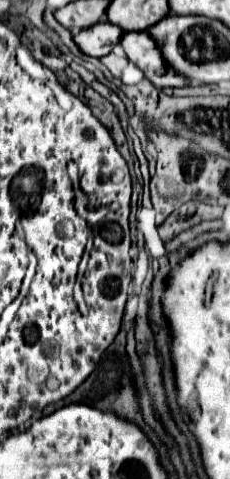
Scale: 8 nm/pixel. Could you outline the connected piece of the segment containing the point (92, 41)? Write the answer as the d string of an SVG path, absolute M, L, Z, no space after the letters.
M103 21L103 23L95 23L87 29L79 29L73 33L73 41L75 45L91 57L105 57L113 45L119 43L119 27L113 27L111 23Z

